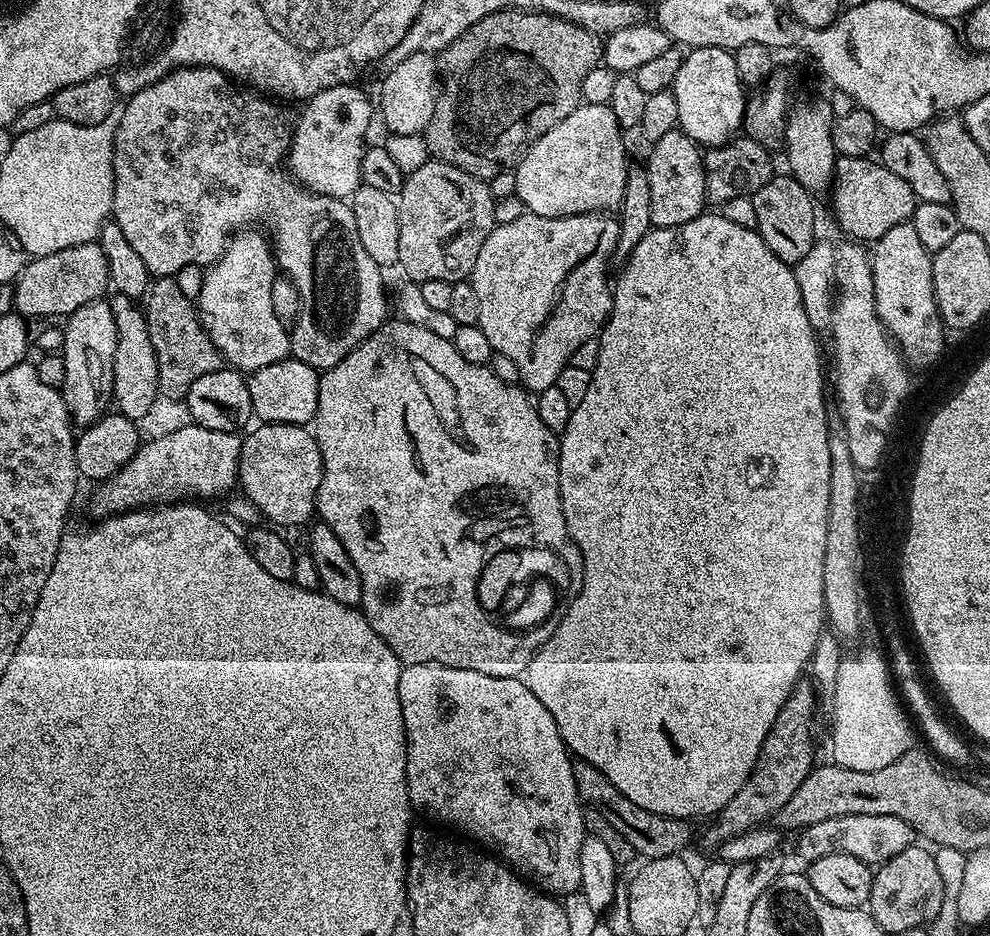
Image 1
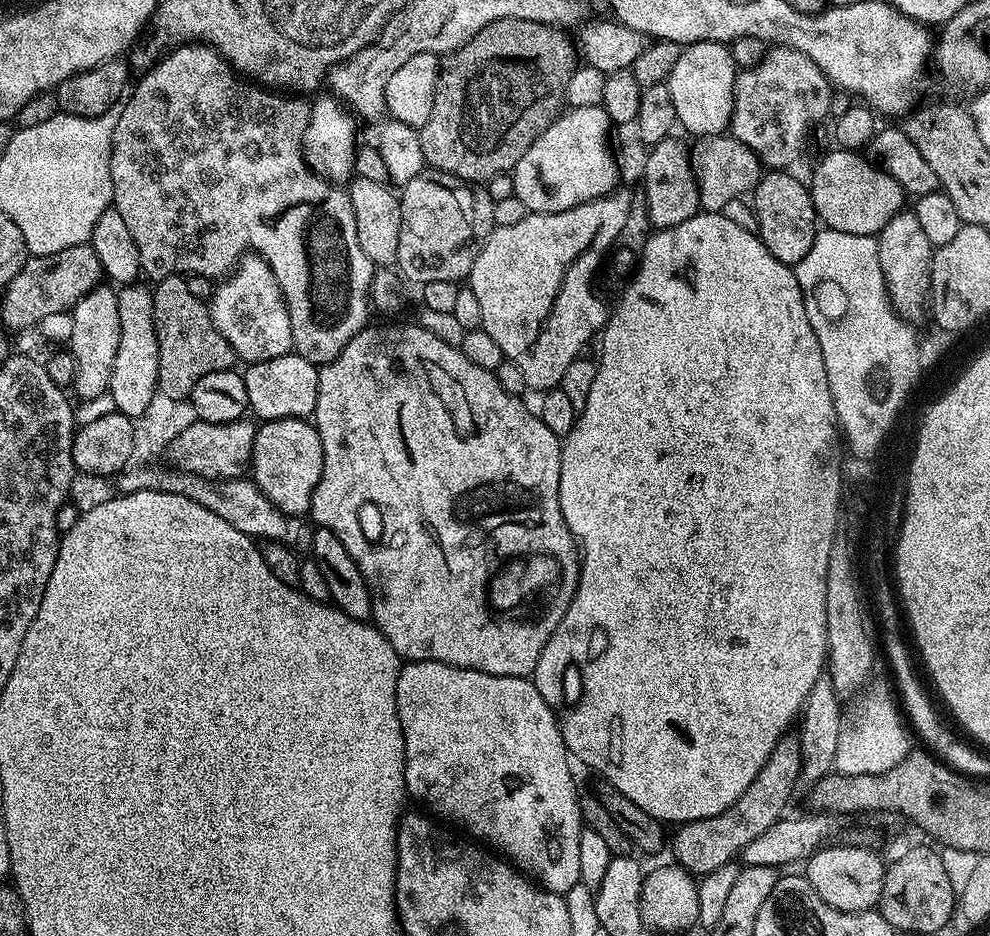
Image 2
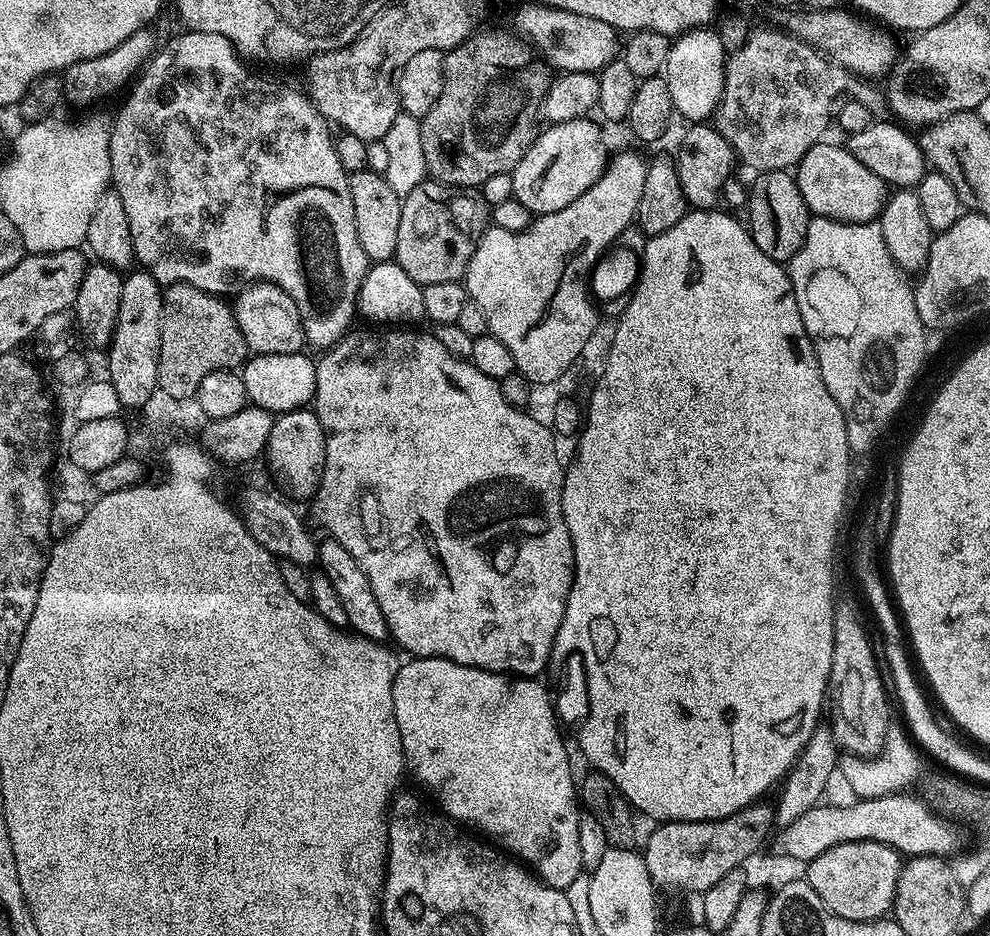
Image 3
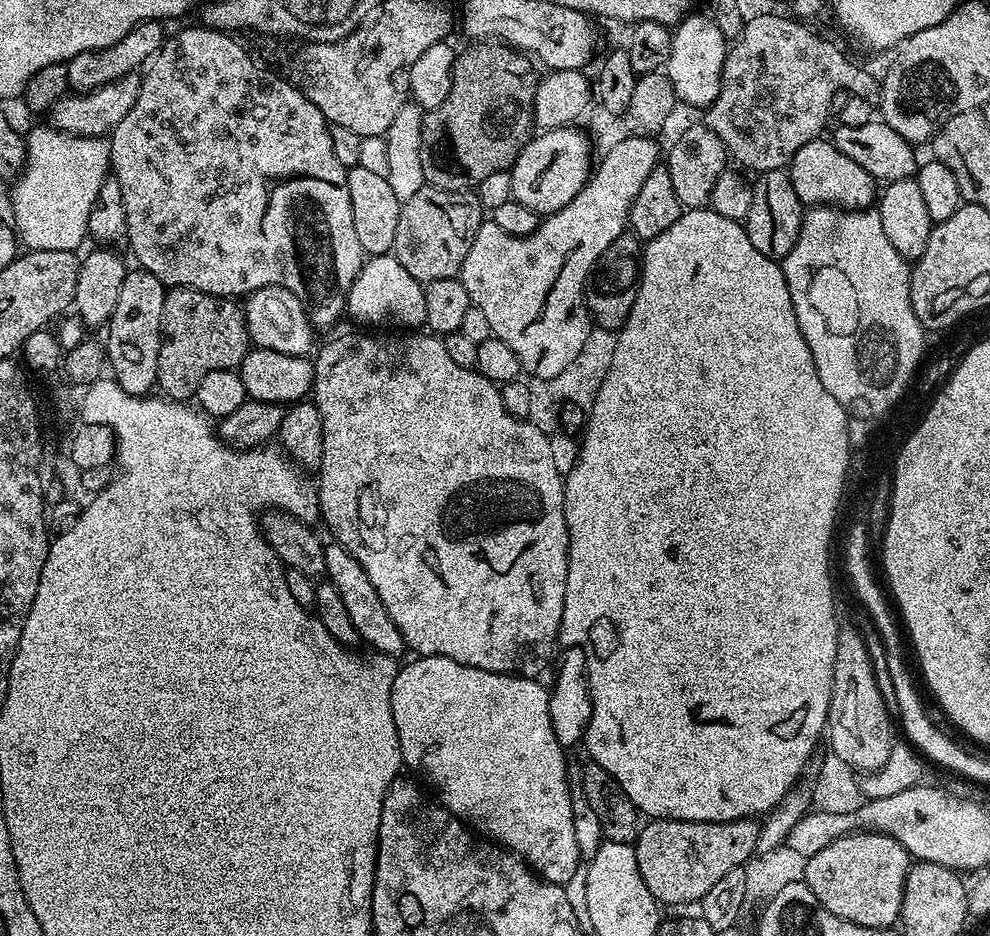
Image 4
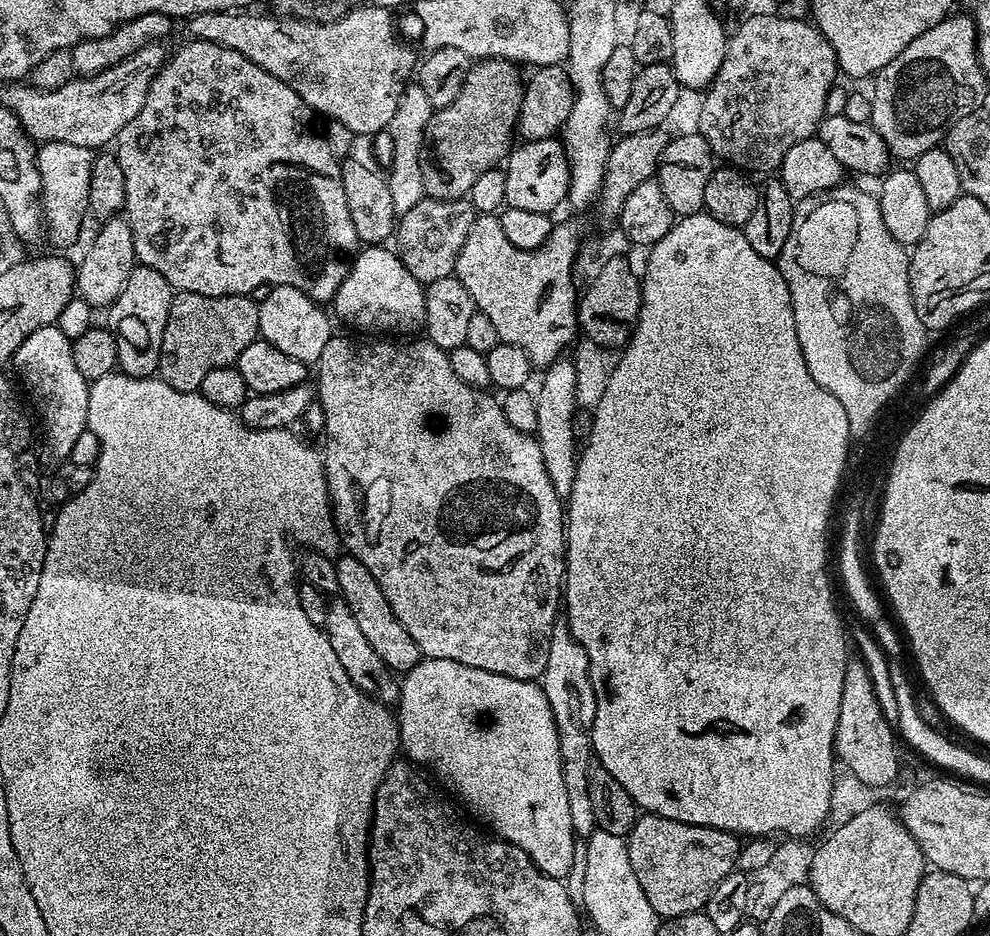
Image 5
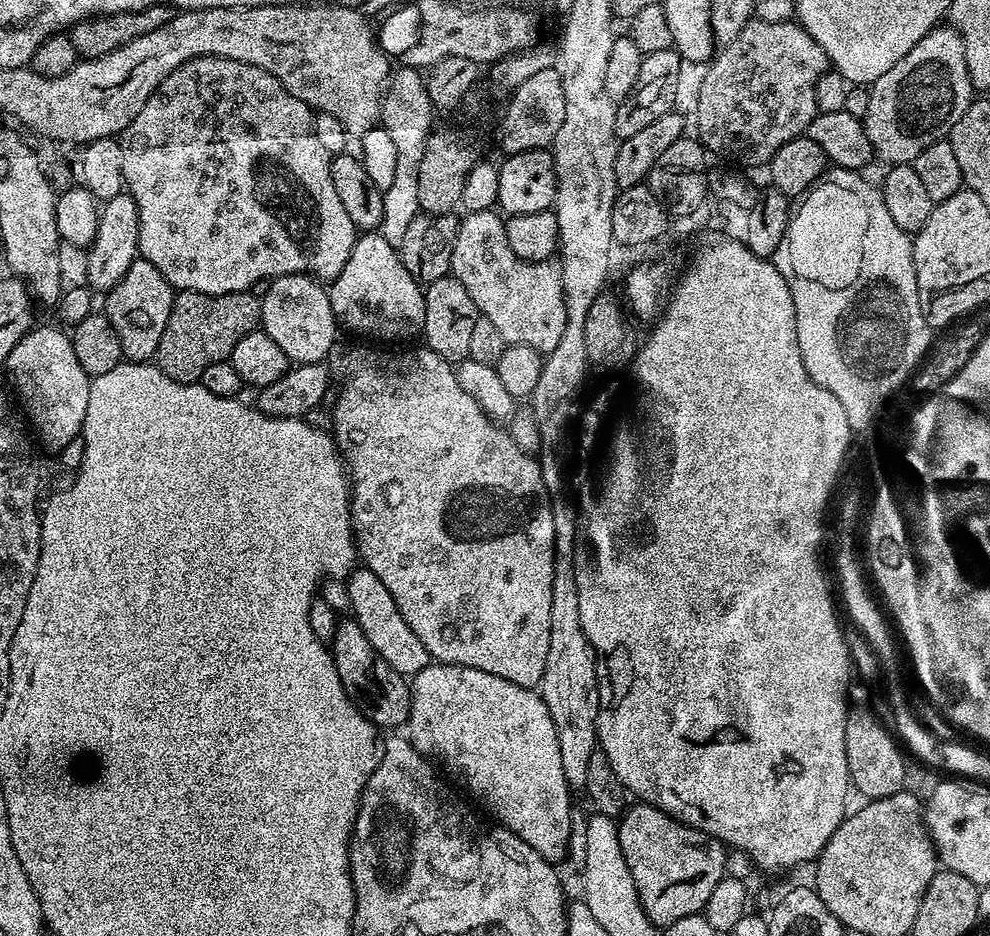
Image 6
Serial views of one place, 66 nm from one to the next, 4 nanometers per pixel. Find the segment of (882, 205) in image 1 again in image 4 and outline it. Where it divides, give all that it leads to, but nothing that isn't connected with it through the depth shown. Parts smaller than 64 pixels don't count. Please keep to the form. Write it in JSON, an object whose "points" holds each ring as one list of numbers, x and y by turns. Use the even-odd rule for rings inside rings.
{"points":[[817,138,806,142,792,156,787,169,792,179,794,194,798,194,800,203,805,206,825,206,837,204,840,210,868,210,873,207,878,196,878,184,870,173,862,170,854,158,846,158,842,150,838,150,831,139]]}

